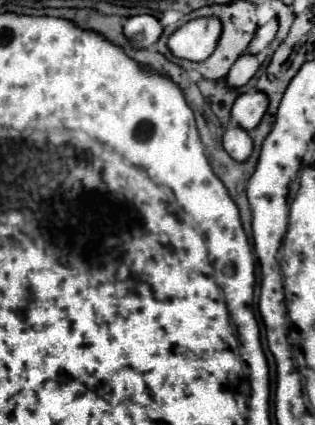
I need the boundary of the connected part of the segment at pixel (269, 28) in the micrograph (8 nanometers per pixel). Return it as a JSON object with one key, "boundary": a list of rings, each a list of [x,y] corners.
{"boundary":[[[274,17],[274,19],[270,19],[266,25],[262,25],[262,27],[256,31],[254,39],[250,41],[248,51],[250,51],[250,53],[260,53],[260,51],[276,37],[276,31],[278,31],[278,19]]]}

